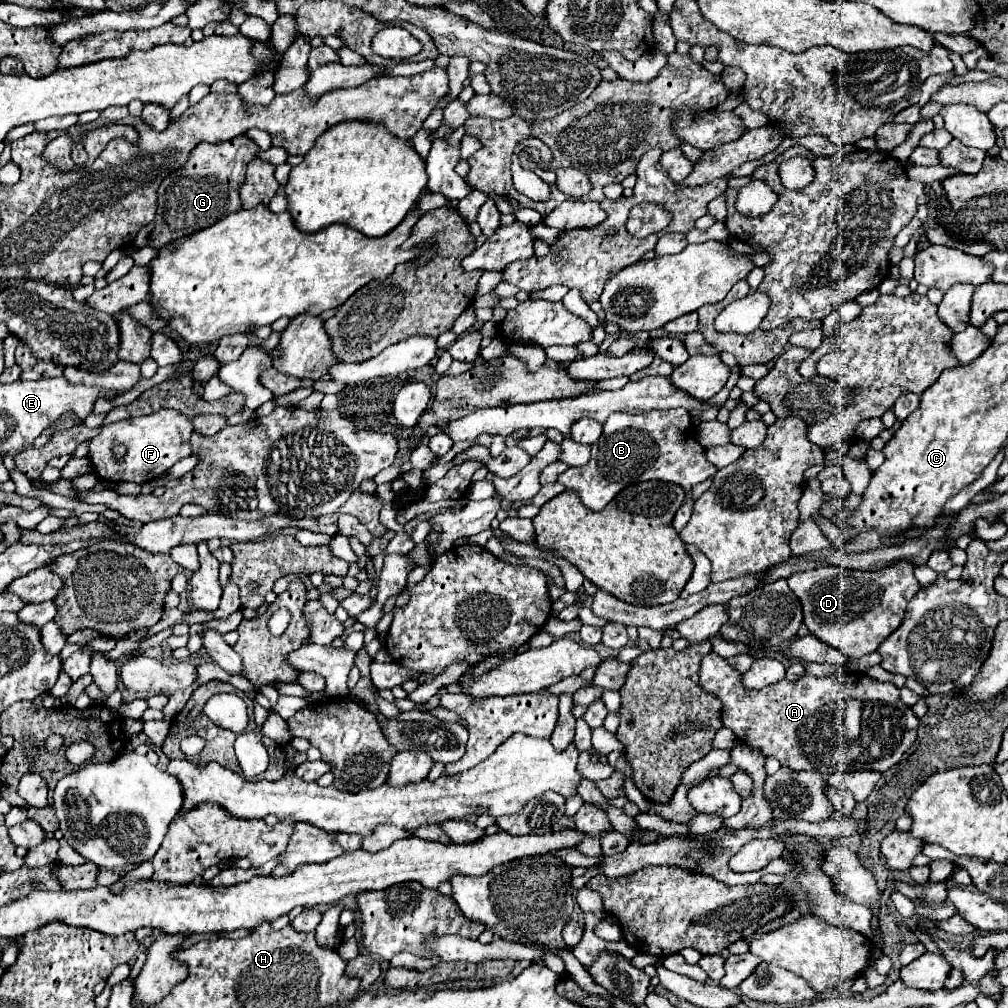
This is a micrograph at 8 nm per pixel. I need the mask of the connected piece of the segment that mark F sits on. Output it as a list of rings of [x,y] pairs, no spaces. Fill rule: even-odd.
[[[160,409],[160,413],[152,413],[146,417],[132,417],[118,423],[108,423],[102,427],[100,435],[90,441],[90,461],[100,479],[120,479],[134,483],[148,483],[160,475],[164,475],[176,461],[192,455],[190,435],[194,427],[192,421],[174,409]],[[120,441],[128,445],[128,457],[124,461],[116,461],[112,457],[112,443]]]

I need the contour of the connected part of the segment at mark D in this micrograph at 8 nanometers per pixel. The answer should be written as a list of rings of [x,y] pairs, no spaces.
[[[900,561],[900,565],[892,565],[892,569],[882,569],[880,573],[844,571],[834,569],[834,565],[824,565],[812,571],[794,573],[792,577],[788,577],[788,587],[796,593],[796,597],[802,603],[804,625],[810,629],[810,633],[816,635],[820,641],[836,647],[846,659],[860,659],[868,653],[874,653],[878,645],[900,627],[908,601],[920,589],[920,583],[916,581],[912,569],[914,565],[908,565],[906,561]]]

